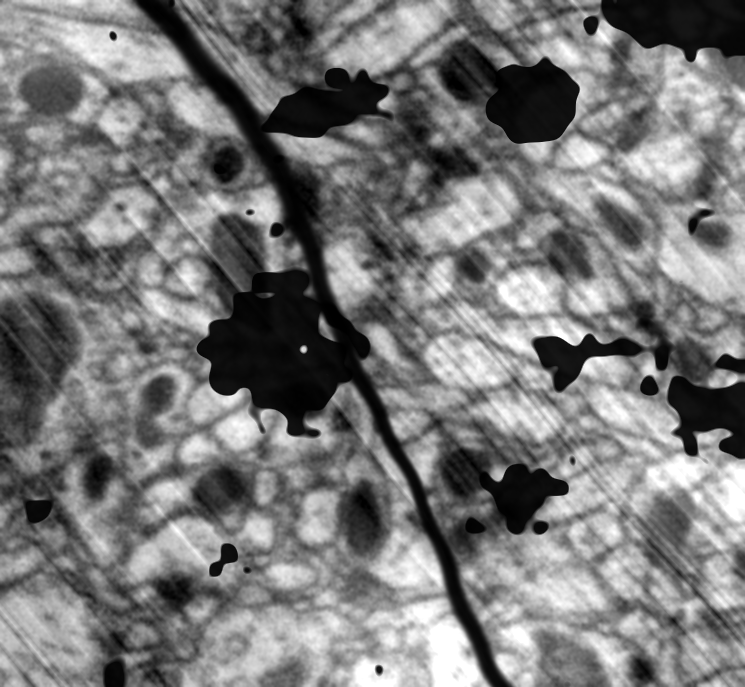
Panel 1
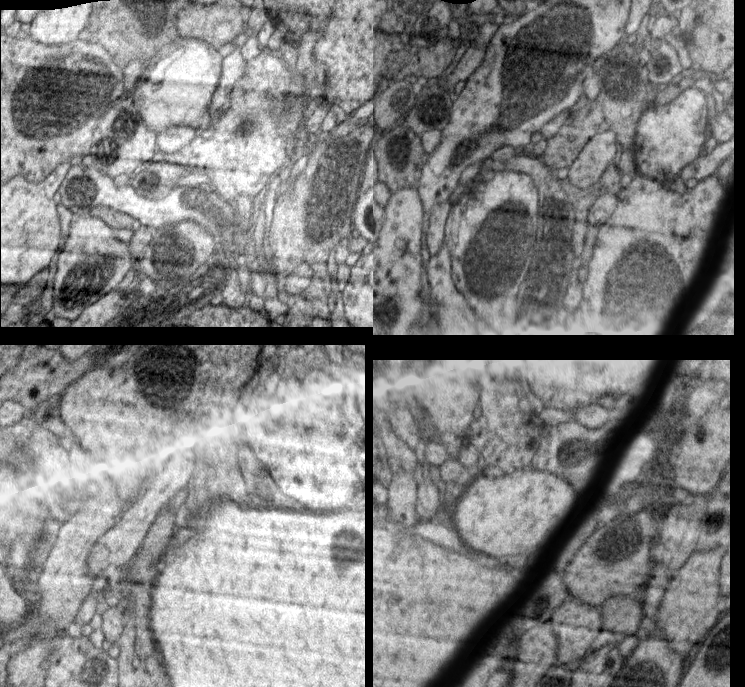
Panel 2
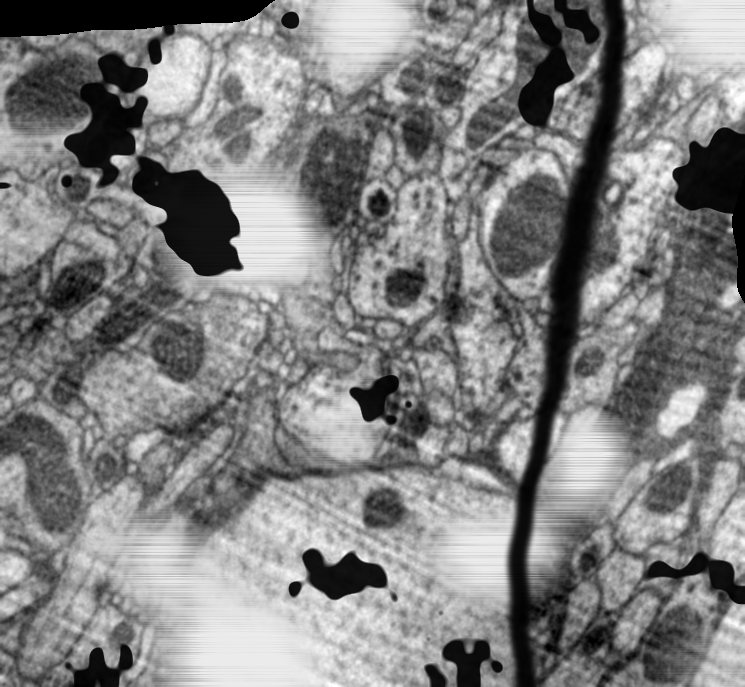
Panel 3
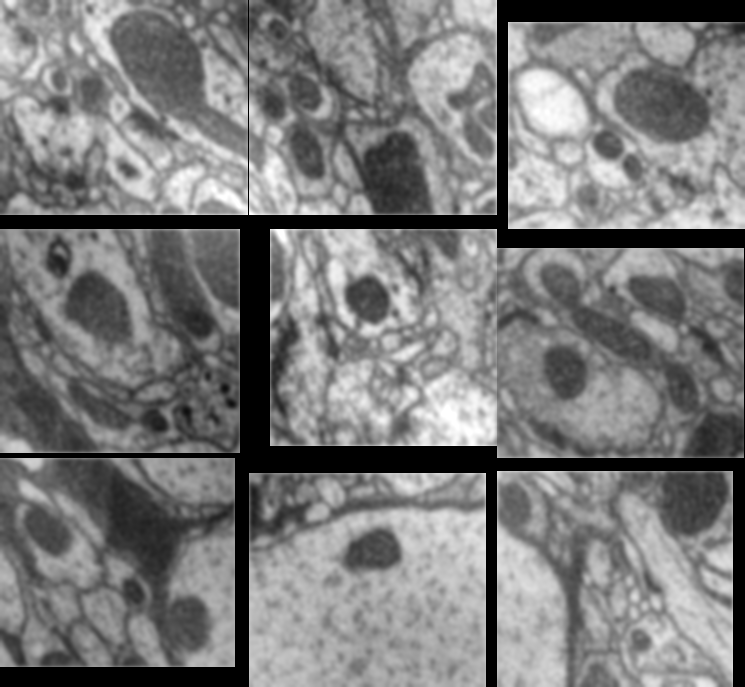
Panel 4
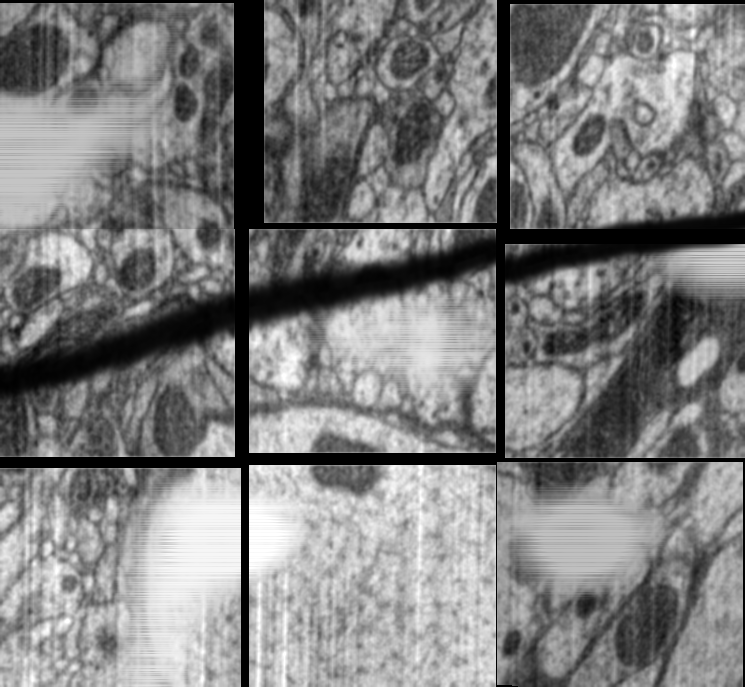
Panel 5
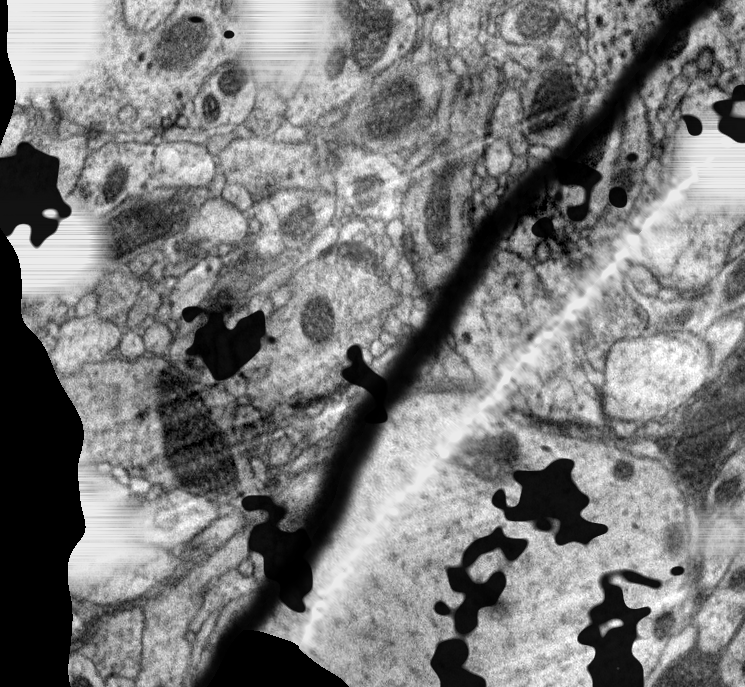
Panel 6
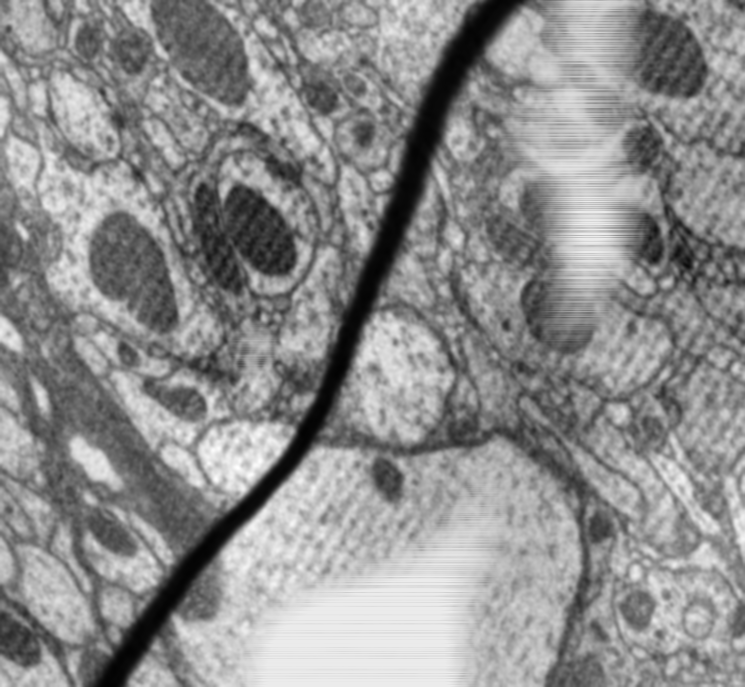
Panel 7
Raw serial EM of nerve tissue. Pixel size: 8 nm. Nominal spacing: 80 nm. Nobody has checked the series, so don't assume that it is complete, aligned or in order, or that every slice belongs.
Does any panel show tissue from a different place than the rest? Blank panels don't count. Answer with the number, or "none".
1

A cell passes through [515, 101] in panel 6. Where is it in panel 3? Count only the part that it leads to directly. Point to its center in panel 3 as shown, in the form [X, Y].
[380, 158]

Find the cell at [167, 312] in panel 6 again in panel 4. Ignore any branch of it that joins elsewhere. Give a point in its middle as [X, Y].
[666, 336]

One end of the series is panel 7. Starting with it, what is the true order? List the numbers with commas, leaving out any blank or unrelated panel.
7, 2, 3, 4, 5, 6

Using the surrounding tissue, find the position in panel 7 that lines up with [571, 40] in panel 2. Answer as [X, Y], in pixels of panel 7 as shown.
[169, 21]

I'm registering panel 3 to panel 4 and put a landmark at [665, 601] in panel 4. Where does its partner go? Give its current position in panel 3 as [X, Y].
[99, 597]

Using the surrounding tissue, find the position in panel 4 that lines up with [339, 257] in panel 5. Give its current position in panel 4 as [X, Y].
[393, 258]

